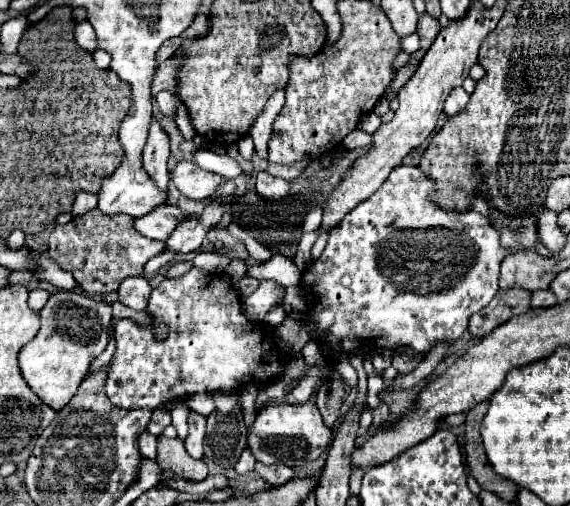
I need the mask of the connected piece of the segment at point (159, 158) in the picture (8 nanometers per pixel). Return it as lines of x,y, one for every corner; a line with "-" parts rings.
157,121
151,123
149,139
143,149
143,167
155,185
161,191
169,191
169,171
167,171
167,157
169,157
169,137
161,129

